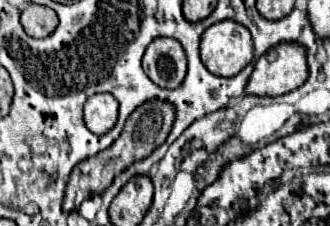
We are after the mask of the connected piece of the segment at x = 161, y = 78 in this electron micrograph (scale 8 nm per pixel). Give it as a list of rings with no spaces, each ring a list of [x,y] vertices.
[[[168,37],[154,39],[144,53],[142,67],[158,87],[176,89],[180,87],[186,75],[184,49],[176,39]]]

